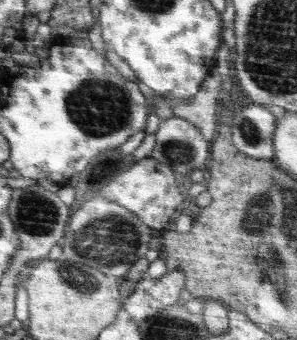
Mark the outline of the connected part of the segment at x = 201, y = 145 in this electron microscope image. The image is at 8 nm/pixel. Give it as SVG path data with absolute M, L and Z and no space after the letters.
M175 116L162 121L154 138L155 146L150 156L169 165L181 176L186 177L193 170L207 169L211 142L184 118Z

